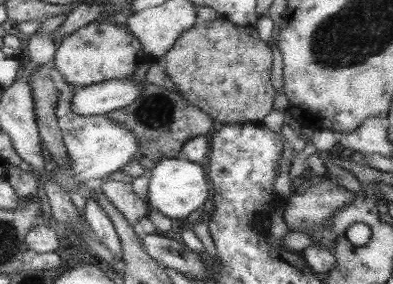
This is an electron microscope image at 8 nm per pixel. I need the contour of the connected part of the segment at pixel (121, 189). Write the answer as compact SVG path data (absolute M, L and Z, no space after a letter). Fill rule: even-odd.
M107 178L99 189L125 215L133 226L149 213L147 200L133 192L132 184L128 179L115 180Z

